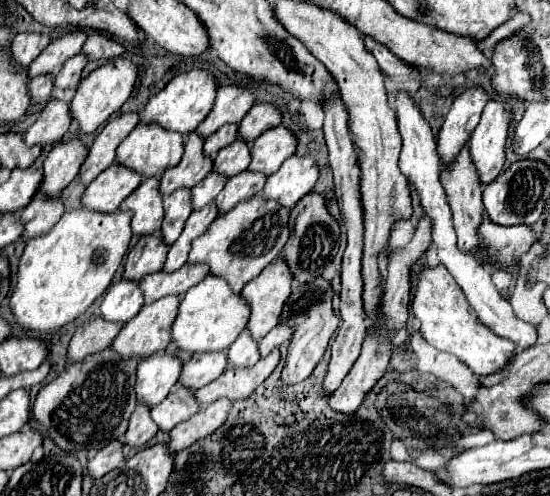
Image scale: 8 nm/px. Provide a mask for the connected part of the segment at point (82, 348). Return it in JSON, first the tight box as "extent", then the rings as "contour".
{"extent":[67,317,121,363],"contour":[[[101,317],[95,321],[85,321],[81,327],[77,327],[75,335],[69,341],[67,363],[81,363],[87,355],[107,349],[119,329],[121,323],[105,323]]]}

